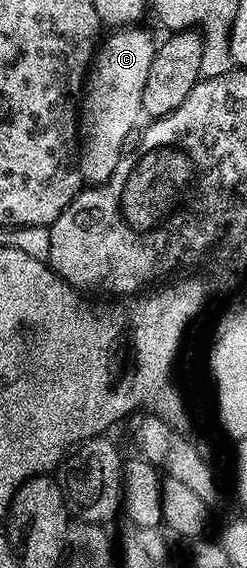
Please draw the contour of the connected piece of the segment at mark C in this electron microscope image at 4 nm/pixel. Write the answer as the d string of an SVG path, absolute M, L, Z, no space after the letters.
M132 24L126 28L115 28L111 34L98 43L93 55L93 61L87 71L85 79L85 93L81 98L79 111L79 176L87 184L105 184L109 176L113 176L113 168L117 168L122 152L122 140L128 133L140 125L139 118L143 114L141 92L145 88L145 76L149 76L149 64L153 64L156 39L151 39L151 34L139 24Z

